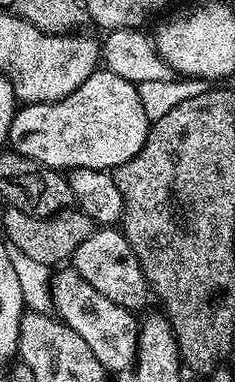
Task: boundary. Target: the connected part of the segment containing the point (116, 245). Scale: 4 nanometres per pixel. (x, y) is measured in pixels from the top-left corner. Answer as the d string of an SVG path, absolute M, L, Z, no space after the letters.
M96 229L90 236L86 236L86 240L82 240L82 244L78 244L71 256L70 266L78 272L78 276L82 276L82 280L86 280L86 284L90 284L90 288L98 288L106 300L114 300L114 304L122 308L140 312L148 302L148 294L150 298L150 283L140 267L134 248L130 248L123 229Z

